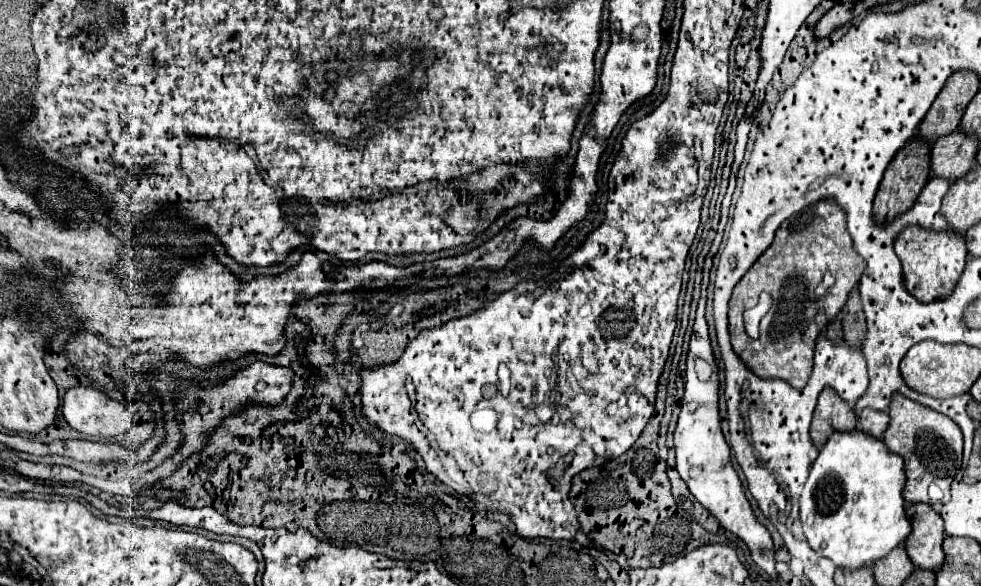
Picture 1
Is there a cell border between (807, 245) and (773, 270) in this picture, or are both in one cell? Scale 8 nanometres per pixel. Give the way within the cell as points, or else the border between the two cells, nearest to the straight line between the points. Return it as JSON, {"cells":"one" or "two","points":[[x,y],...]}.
{"cells":"one","points":[[799,271]]}

